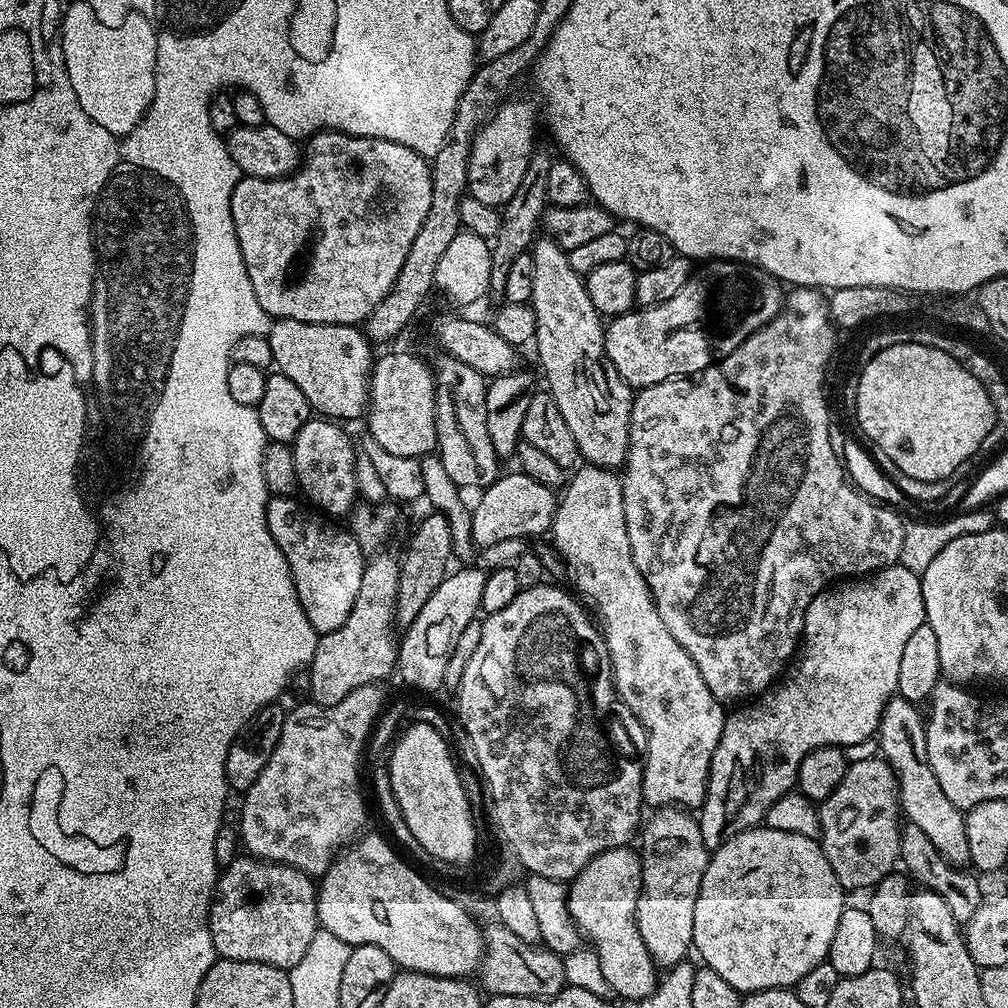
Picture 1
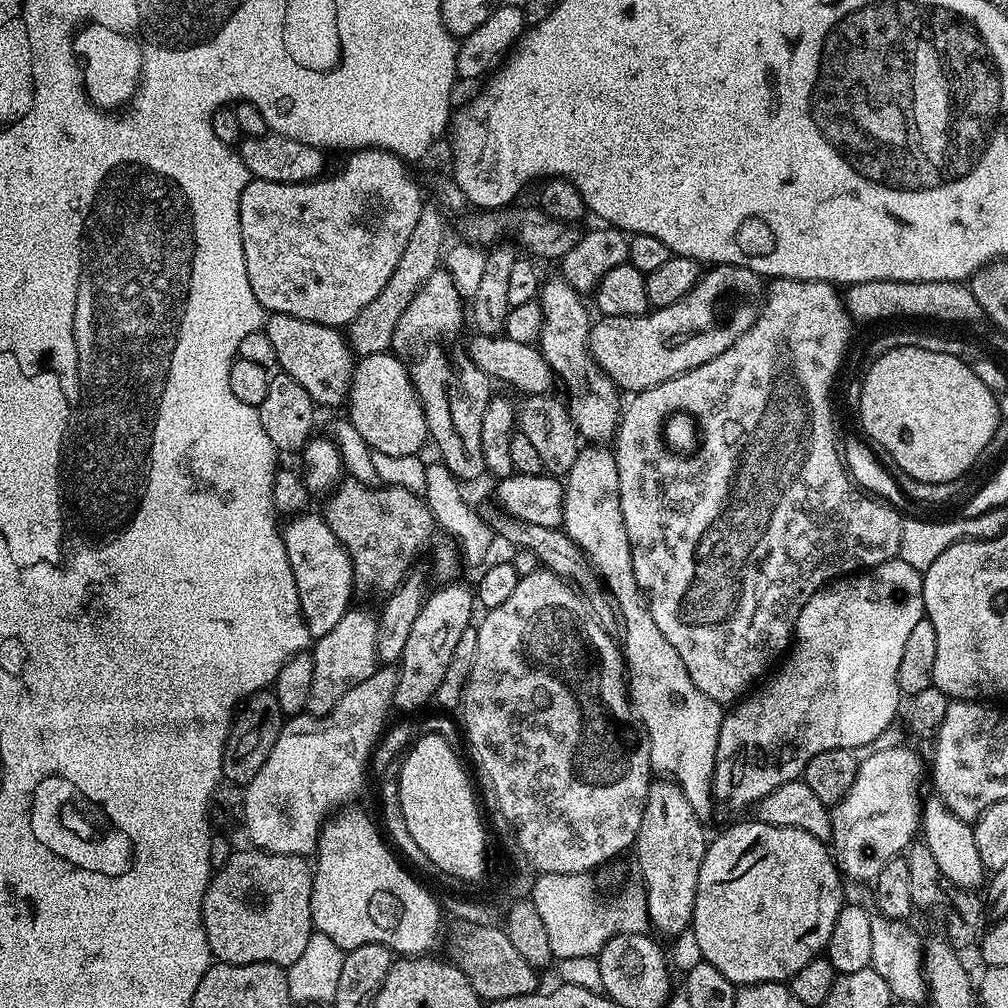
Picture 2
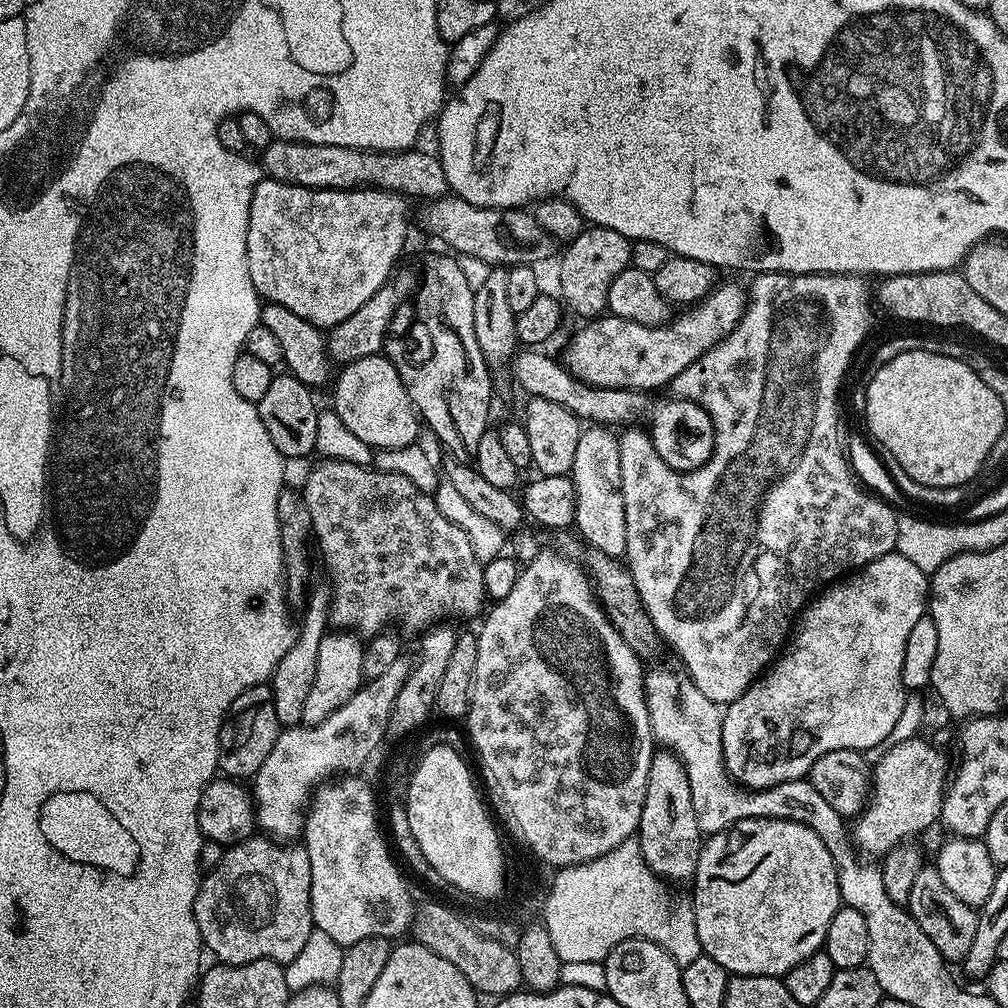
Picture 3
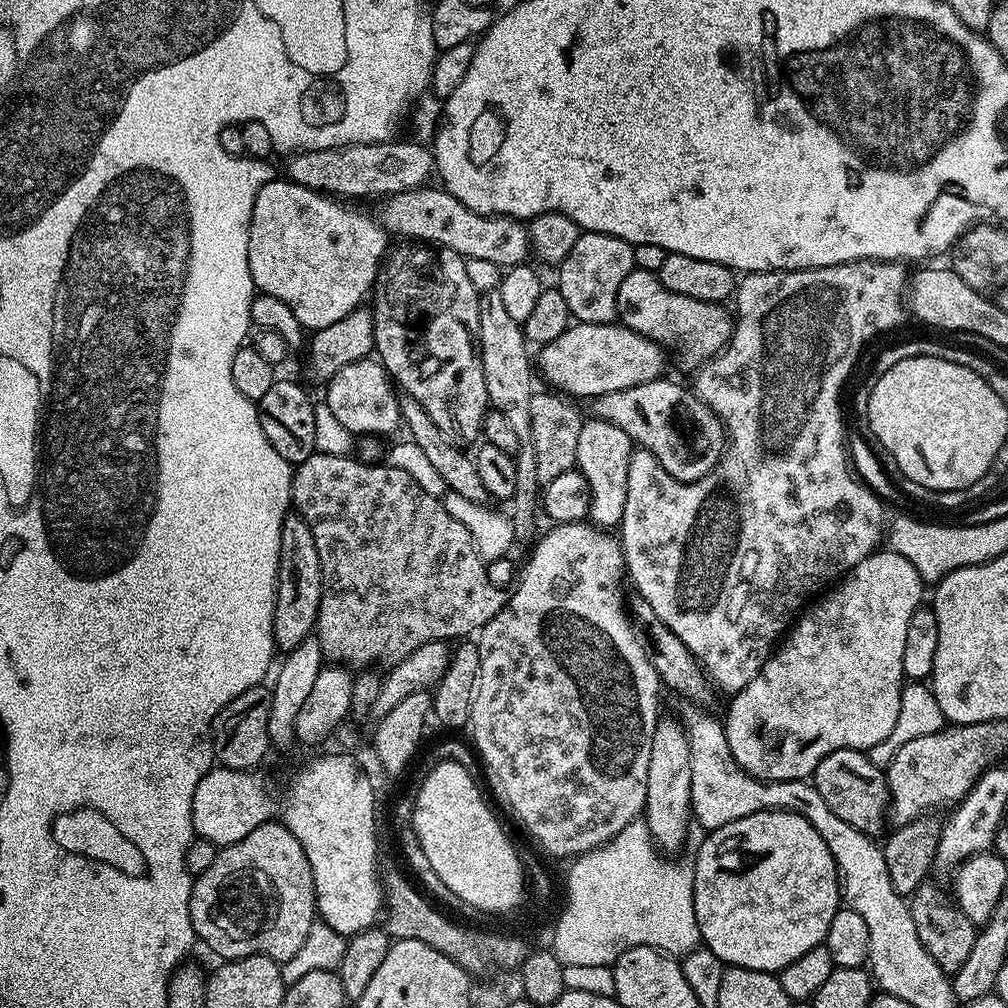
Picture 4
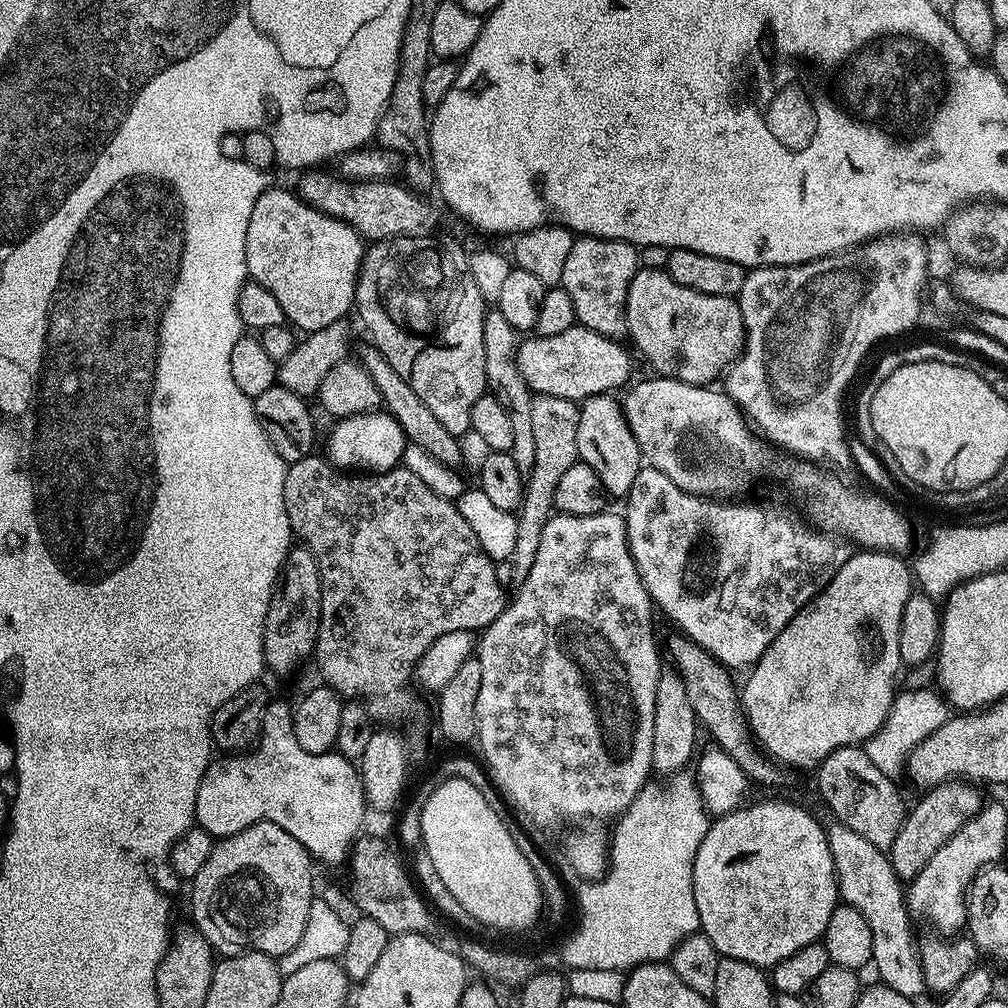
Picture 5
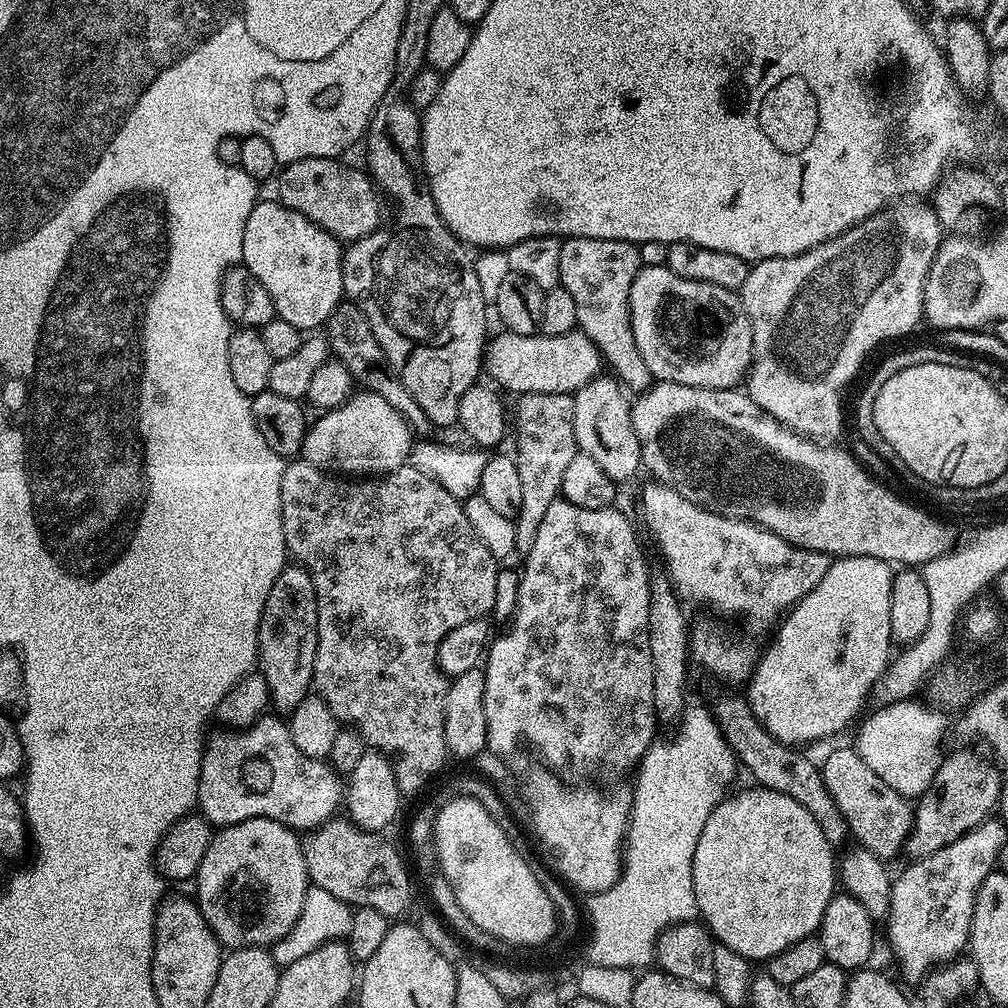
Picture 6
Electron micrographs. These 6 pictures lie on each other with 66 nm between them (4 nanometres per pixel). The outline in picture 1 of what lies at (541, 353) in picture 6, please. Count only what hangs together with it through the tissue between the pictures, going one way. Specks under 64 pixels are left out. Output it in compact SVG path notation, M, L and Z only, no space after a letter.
M713 260L705 263L701 270L693 271L692 277L686 282L686 286L682 286L682 290L678 290L678 294L674 294L674 298L669 298L668 301L662 302L658 306L650 306L649 308L637 307L631 312L623 312L620 316L613 316L607 321L604 330L604 349L610 358L610 362L614 366L614 370L618 370L618 374L628 383L633 390L649 388L658 382L666 382L677 378L692 378L697 374L709 368L711 364L721 360L724 356L728 356L737 348L742 346L742 342L746 342L746 338L750 338L750 334L754 334L762 326L766 326L780 313L784 302L785 293L780 292L782 289L781 281L775 278L768 272L764 272L761 268L755 268L752 264L737 262L734 260Z

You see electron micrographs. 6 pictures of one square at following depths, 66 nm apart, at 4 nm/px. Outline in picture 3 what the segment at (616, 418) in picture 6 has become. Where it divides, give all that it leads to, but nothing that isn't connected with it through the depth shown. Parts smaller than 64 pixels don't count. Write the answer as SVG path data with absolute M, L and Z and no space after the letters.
M604 426L585 427L578 438L578 451L574 453L574 466L570 475L576 488L575 531L587 547L608 556L623 557L626 546L626 506L620 489L622 466L617 433Z

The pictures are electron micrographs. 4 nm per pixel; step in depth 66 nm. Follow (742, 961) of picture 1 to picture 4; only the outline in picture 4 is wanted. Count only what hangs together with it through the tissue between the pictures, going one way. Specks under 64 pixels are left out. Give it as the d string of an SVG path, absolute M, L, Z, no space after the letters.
M759 812L750 814L746 818L738 818L738 822L730 822L721 828L713 828L705 835L702 846L695 853L696 877L694 878L694 914L696 915L696 925L700 931L700 938L703 947L709 948L725 966L733 968L745 967L748 970L758 970L779 974L794 958L802 958L806 950L814 950L818 945L825 943L828 939L830 922L834 922L834 914L842 907L842 897L840 895L840 880L836 877L836 863L826 850L826 842L822 842L822 834L793 812Z

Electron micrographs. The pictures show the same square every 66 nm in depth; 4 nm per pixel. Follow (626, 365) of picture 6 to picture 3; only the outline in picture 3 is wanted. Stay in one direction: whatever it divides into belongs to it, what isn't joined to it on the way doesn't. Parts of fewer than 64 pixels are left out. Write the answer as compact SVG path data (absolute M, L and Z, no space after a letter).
M595 226L585 227L578 238L574 238L563 249L560 260L560 292L559 299L563 307L572 312L577 312L583 318L595 318L608 307L608 294L610 282L622 274L632 263L630 250L632 241L628 240L618 230L598 228Z

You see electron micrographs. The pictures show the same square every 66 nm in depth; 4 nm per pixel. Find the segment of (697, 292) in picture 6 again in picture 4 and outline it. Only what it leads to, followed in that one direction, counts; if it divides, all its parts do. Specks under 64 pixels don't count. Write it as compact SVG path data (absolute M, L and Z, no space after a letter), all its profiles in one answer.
M633 268L630 274L622 281L622 286L618 289L618 306L616 315L619 323L626 325L630 330L650 338L655 344L663 346L665 349L676 351L676 356L680 359L680 364L689 370L695 370L701 364L711 360L724 349L728 341L732 339L734 327L734 316L731 311L724 309L723 303L711 304L702 302L698 298L686 298L686 294L674 294L674 290L666 290L662 286L659 275L654 272L647 272L641 268Z

